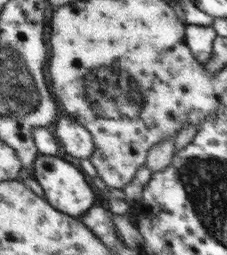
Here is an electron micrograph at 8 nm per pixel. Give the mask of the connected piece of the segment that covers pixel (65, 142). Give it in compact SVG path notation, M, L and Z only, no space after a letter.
M67 116L60 118L60 123L53 129L67 154L79 160L92 160L92 155L96 153L96 142L93 133L87 126Z

